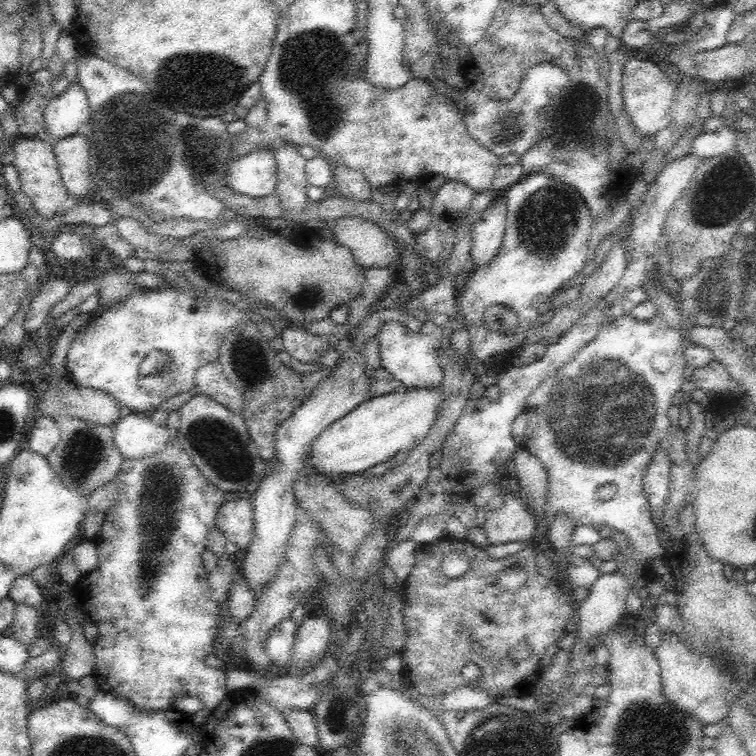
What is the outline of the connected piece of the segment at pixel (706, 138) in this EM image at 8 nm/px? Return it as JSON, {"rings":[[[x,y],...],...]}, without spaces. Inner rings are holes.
{"rings":[[[722,124],[714,132],[702,131],[691,144],[690,155],[703,161],[716,156],[726,156],[737,146],[737,132]]]}

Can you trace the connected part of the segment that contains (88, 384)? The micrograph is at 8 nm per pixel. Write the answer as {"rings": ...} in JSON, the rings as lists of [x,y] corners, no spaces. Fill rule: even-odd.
{"rings":[[[174,286],[160,288],[156,292],[138,289],[134,290],[118,306],[114,306],[104,313],[92,315],[92,320],[86,326],[86,330],[82,330],[68,348],[65,358],[67,378],[82,388],[108,394],[121,409],[130,408],[134,412],[152,410],[171,396],[181,392],[190,392],[194,386],[196,370],[203,364],[216,361],[219,357],[219,346],[223,334],[244,320],[244,316],[240,314],[240,310],[234,306],[234,303],[216,302],[216,300],[194,302],[194,304],[190,304],[190,302],[194,302],[194,296],[190,296],[190,292],[176,292]],[[152,350],[161,350],[169,356],[168,364],[161,372],[161,375],[169,380],[169,385],[161,391],[150,393],[140,387],[138,374],[140,363]]]}

